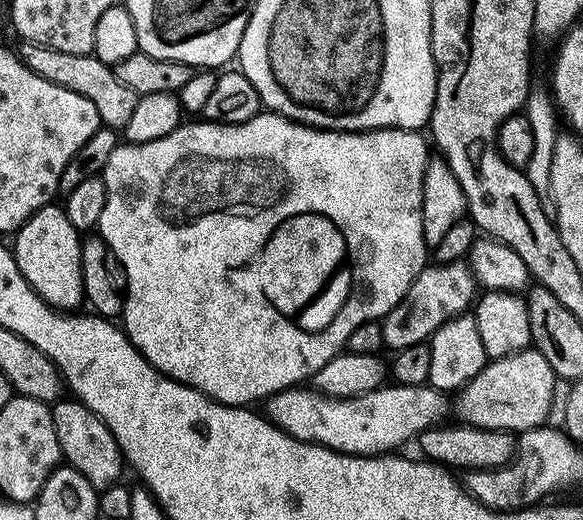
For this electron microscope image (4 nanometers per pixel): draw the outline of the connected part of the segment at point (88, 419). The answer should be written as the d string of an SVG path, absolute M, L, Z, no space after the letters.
M63 398L51 407L50 413L52 414L52 426L56 426L56 442L62 451L62 460L69 467L74 468L80 474L84 474L84 478L88 478L88 482L92 482L92 486L99 490L111 488L123 479L124 457L122 447L116 442L112 430L108 430L104 421L96 414L92 414L92 410L88 410L88 406L84 406L80 400Z

